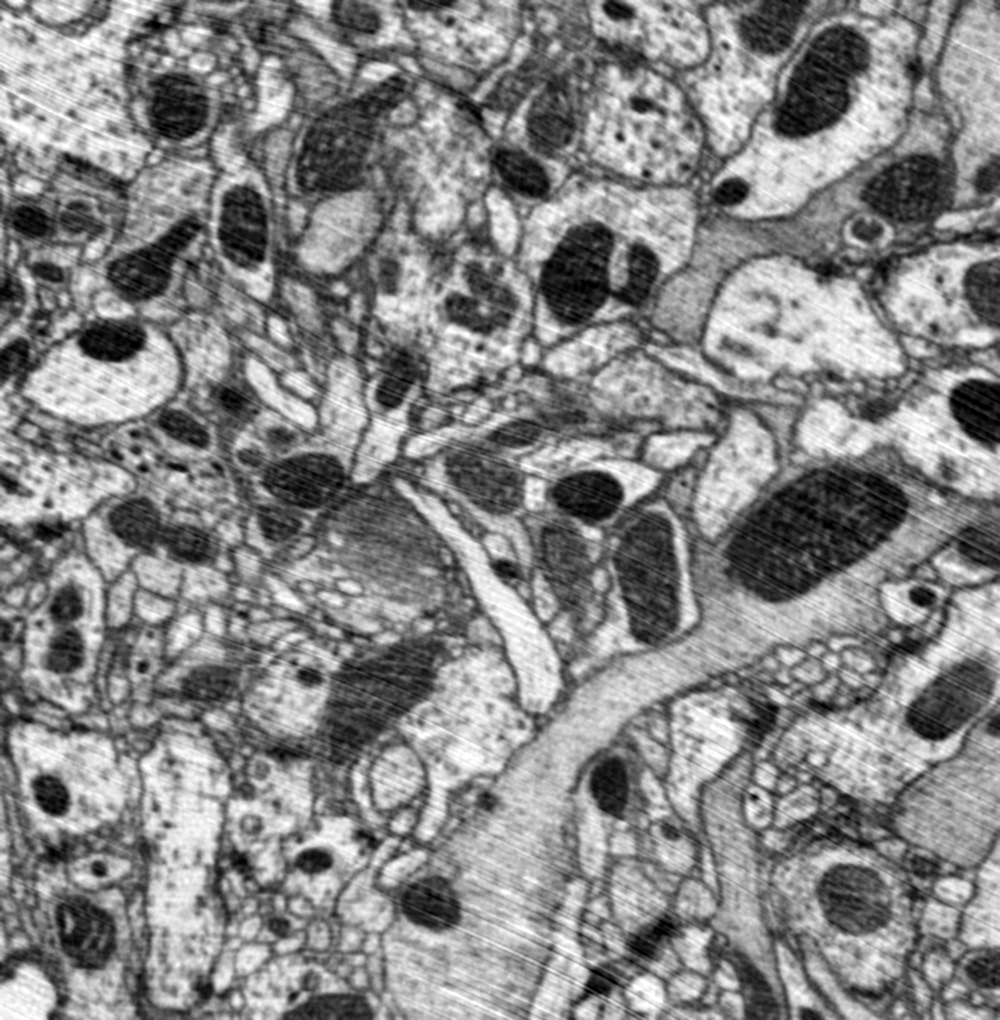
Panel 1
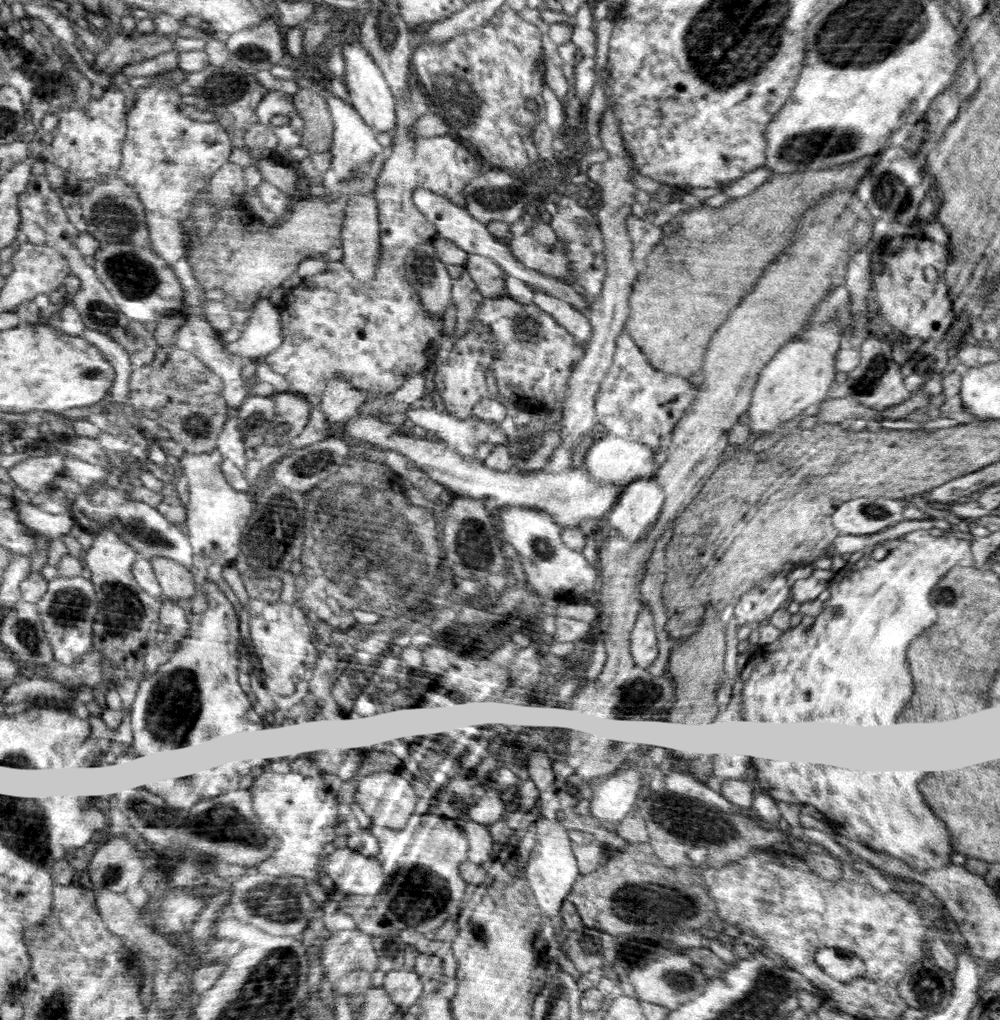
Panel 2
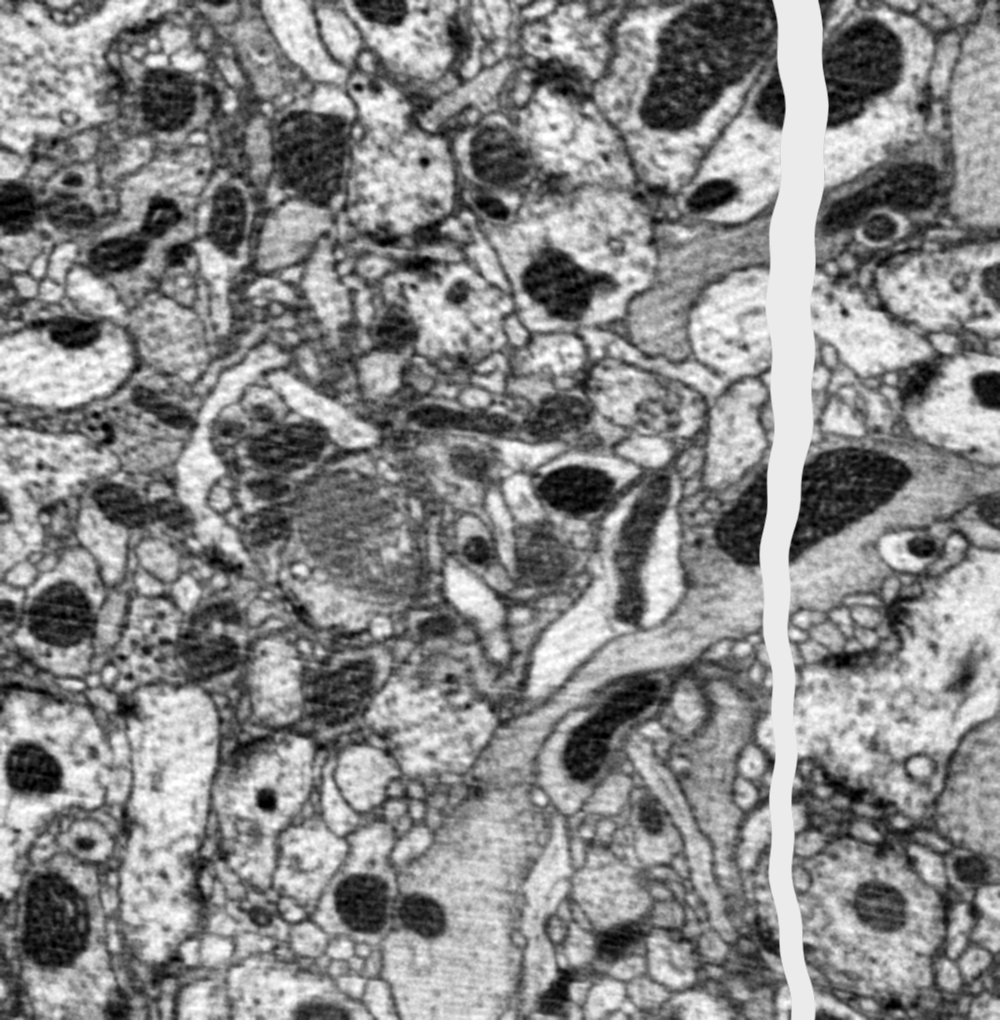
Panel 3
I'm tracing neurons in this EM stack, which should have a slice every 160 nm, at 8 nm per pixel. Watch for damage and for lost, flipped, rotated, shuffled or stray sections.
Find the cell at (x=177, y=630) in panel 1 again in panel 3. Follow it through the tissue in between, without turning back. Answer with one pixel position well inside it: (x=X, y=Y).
(x=185, y=594)

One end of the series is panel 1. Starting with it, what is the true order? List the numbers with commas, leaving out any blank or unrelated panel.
1, 3, 2

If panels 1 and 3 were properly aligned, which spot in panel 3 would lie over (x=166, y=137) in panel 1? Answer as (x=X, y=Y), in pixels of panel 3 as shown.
(x=152, y=131)

